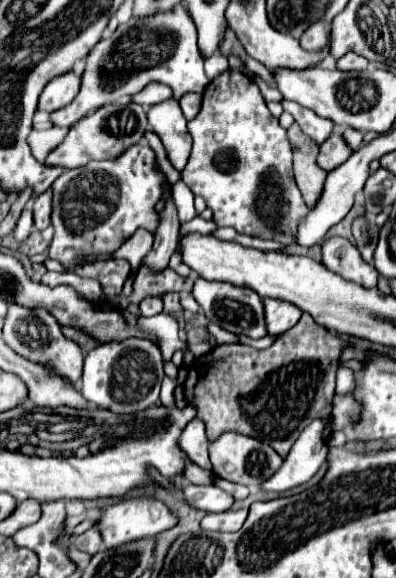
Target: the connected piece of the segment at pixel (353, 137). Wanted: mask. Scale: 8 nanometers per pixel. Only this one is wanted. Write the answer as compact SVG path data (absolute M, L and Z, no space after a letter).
M346 127L346 129L342 129L342 133L346 135L344 139L348 141L348 145L350 145L352 149L358 149L358 147L362 145L362 137L364 137L364 133L362 133L362 131L356 131L356 129Z

